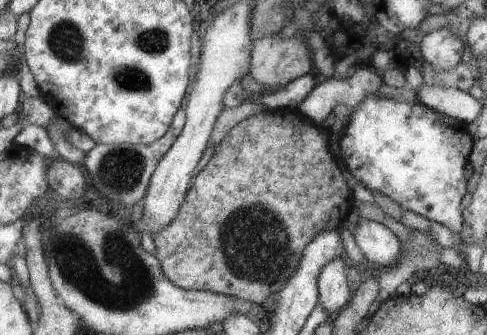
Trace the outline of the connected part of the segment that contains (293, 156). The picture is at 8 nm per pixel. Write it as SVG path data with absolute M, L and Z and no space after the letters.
M282 108L267 112L257 112L243 118L225 133L219 143L216 143L212 155L209 156L207 164L197 173L190 190L179 208L178 215L166 225L161 232L151 236L156 247L154 256L160 261L162 272L173 285L184 290L205 290L216 294L233 296L242 300L250 301L252 304L261 304L267 295L277 293L288 277L298 268L299 260L302 259L303 248L320 231L329 231L339 228L351 208L352 192L347 188L347 183L336 165L332 152L329 150L329 132L323 127L311 123L311 121L299 113L297 109Z

